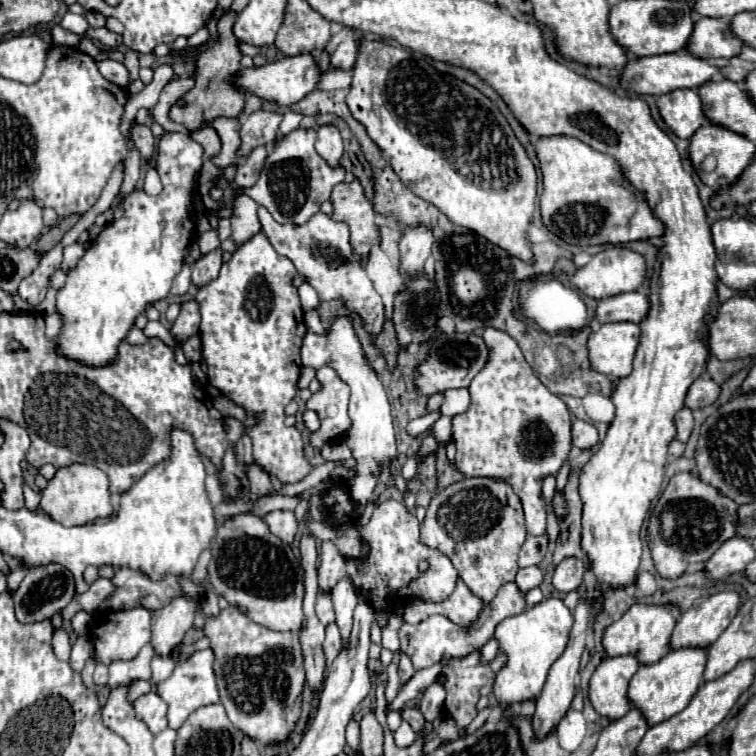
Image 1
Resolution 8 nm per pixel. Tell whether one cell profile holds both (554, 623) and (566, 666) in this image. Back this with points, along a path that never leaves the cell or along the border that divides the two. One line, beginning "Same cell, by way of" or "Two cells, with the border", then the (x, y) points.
Two cells, with the border (535, 701), (543, 690), (551, 665), (554, 665), (555, 661), (559, 660), (563, 651), (567, 648), (571, 627), (574, 623), (573, 614)

